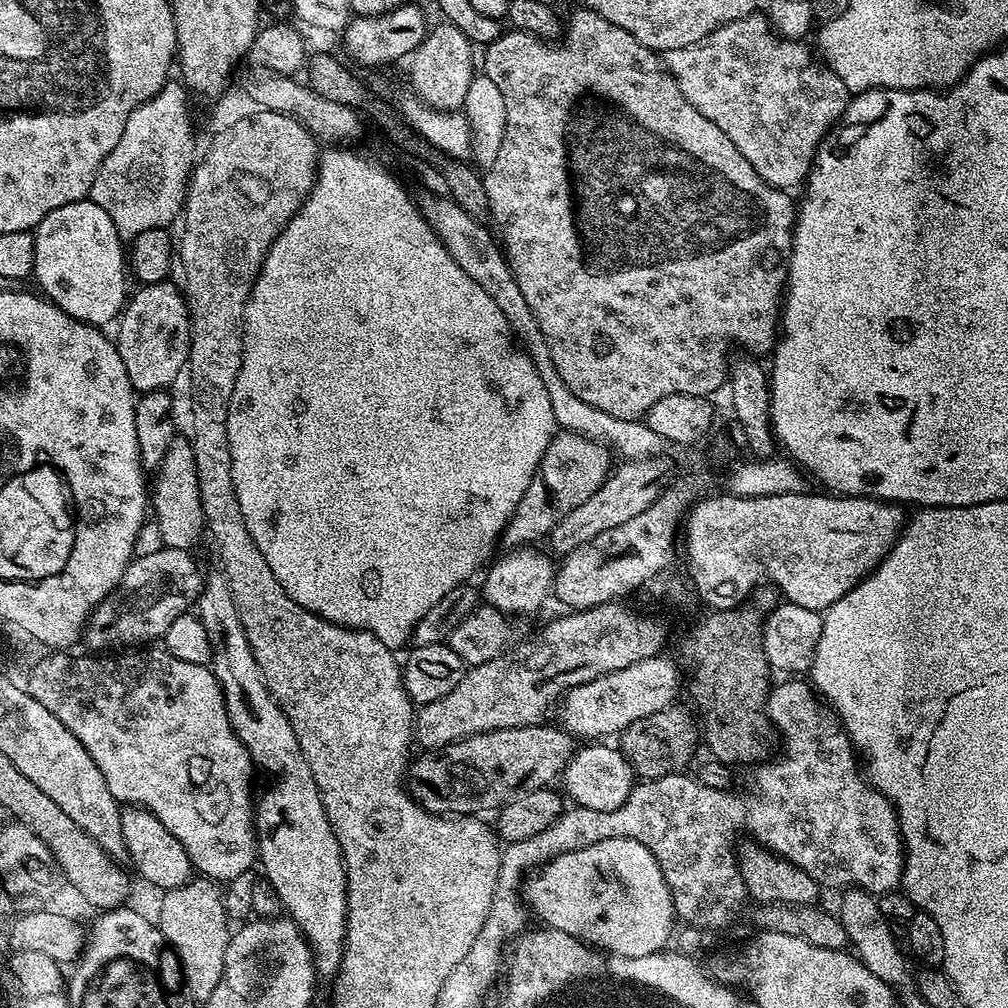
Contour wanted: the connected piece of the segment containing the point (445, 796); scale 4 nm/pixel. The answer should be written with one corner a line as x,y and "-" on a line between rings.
551,723
518,726
506,730
494,730
474,734
465,740
447,744
441,748
429,748
421,751
420,757
413,759
408,765
406,773
406,791
416,803
428,812
435,812
437,816
475,816
495,813
509,804
520,792
529,792
535,788
549,787
552,779
563,777
564,767
576,753
577,737
565,732
563,727
551,728

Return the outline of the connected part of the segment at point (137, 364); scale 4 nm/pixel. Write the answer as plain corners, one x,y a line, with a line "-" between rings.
165,282
162,284
145,284
143,286
137,287
137,292
131,293
130,299
125,303
123,312
120,313
118,317
118,325
120,324
120,329
117,330
116,336
114,335
114,343
118,354
122,358
122,366
126,366
126,374
130,378
133,389
137,393
147,394
159,392
161,390
167,389
167,384
172,384
176,379
181,379
182,373
185,371
188,362
188,351
190,350
190,342
192,341
192,323
188,317
188,301
185,300
183,291
179,287
176,288
172,285
172,282

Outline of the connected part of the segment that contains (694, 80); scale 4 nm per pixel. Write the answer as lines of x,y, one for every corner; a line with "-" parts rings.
753,14
746,18
738,18
738,22
730,22
718,30
714,30
706,39
700,40
696,44
691,44
678,50
670,50
663,53
662,56
665,72
670,73
673,79
678,82
678,90
682,90
684,97
701,114
706,118
710,118
710,122
714,122
714,126
718,126
718,130
722,130
722,134
726,134
726,138
730,138
730,142
734,142
734,146
738,146
742,158
746,158
746,162
750,162
750,166
754,166
754,170
767,184
785,190
792,190
795,184
803,185
807,181
808,171
812,168
812,160
816,157
818,146
824,141
829,131
836,127
836,121
848,109
848,101
850,99
849,90
842,82
842,78
838,78
838,74
834,74
832,69
827,66
819,68
812,61
812,56
808,53
806,44
804,42
784,39
781,35
776,34
771,24
769,24
767,15

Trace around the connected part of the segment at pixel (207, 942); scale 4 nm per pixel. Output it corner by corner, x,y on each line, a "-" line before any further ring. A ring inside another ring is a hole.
196,878
177,888
167,889
161,896
164,897
160,900
158,927
168,947
180,960
188,995
196,1002
208,1000
210,994
214,994
214,986
218,986
222,978
230,935
230,921
224,913
221,889
217,881

